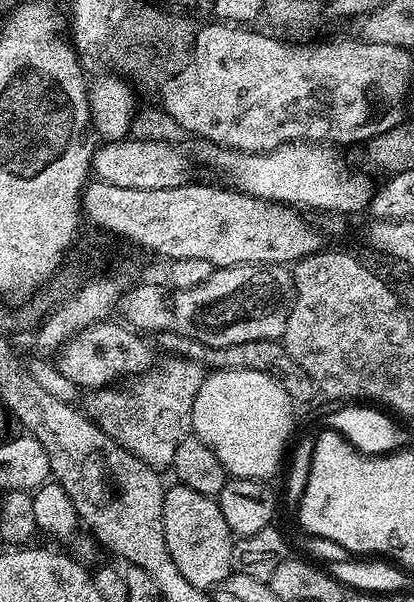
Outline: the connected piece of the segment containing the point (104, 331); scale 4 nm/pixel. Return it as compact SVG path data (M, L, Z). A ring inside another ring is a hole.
M100 322L79 330L66 341L56 357L55 363L63 374L63 378L71 378L71 382L75 382L78 389L107 388L118 382L128 381L130 378L140 377L148 372L154 363L154 349L151 344L151 349L149 349L149 344L145 341L148 339L142 338L134 329L124 323L109 323Z

